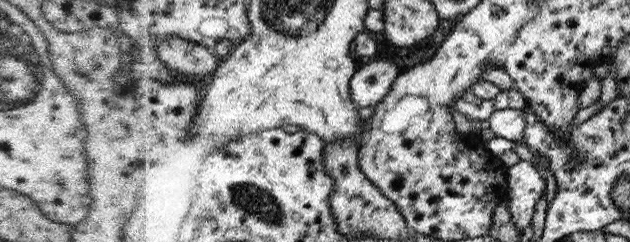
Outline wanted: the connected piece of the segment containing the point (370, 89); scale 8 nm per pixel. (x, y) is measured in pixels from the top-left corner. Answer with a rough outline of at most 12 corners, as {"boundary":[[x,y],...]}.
{"boundary":[[393,60],[360,65],[352,99],[360,109],[388,98],[399,75]]}

